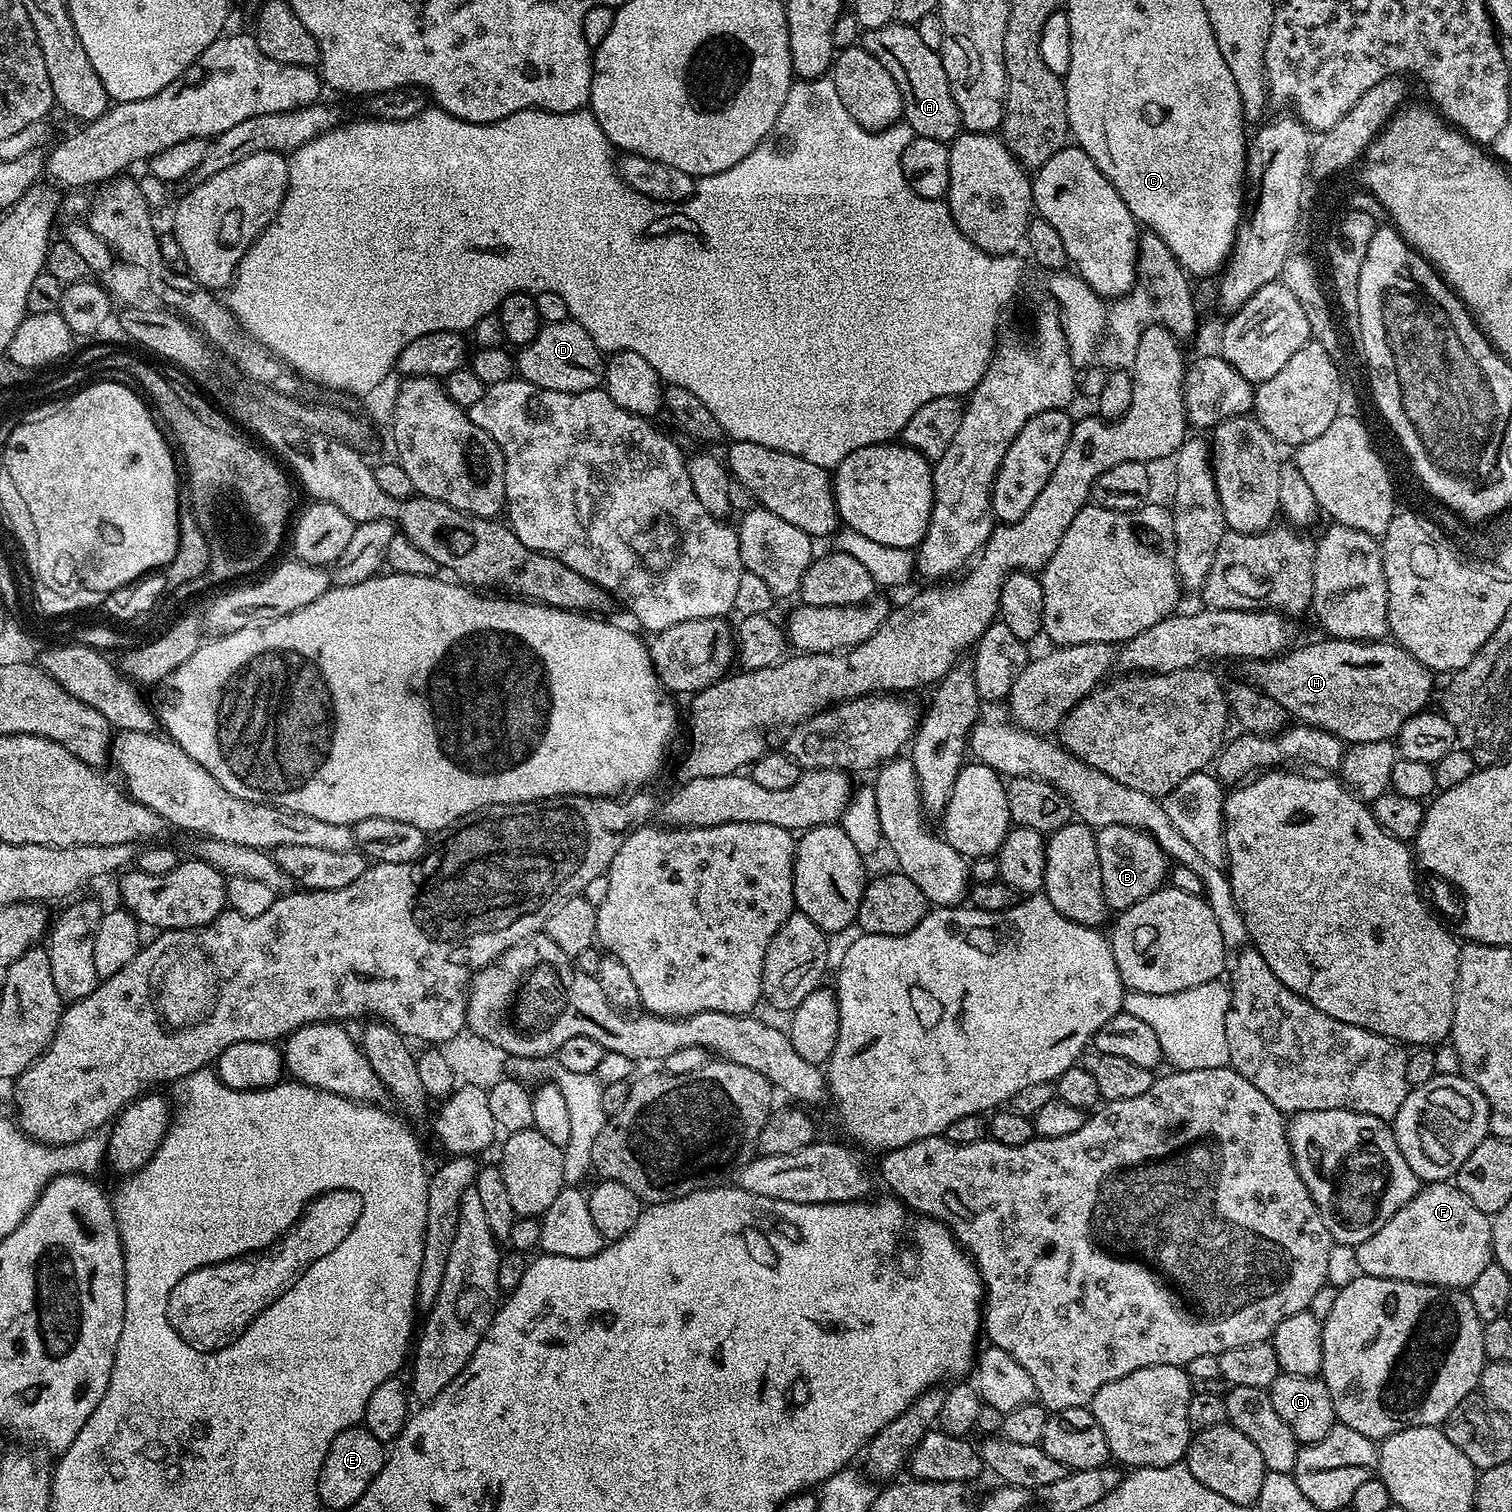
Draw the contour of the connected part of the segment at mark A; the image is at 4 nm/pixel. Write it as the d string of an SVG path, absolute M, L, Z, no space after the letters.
M893 22L886 26L867 29L862 36L862 46L867 52L874 54L874 58L878 58L878 62L882 62L882 66L886 66L890 78L894 78L904 99L903 123L909 124L917 137L951 142L955 136L960 135L962 125L958 102L954 102L954 94L950 94L950 82L946 78L946 70L940 53L930 50L930 46L926 46L926 42L922 42L922 38L918 38L918 30L915 26Z

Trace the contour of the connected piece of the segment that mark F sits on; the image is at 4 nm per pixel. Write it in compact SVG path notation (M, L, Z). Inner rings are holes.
M1428 1182L1421 1187L1414 1198L1410 1198L1410 1202L1406 1202L1406 1206L1402 1206L1402 1210L1398 1210L1398 1214L1394 1214L1394 1218L1390 1218L1390 1222L1386 1222L1386 1226L1382 1226L1382 1230L1378 1230L1378 1234L1370 1234L1370 1238L1366 1238L1366 1242L1355 1245L1355 1250L1356 1261L1363 1275L1373 1276L1374 1278L1394 1278L1402 1282L1418 1282L1419 1284L1429 1284L1439 1288L1467 1290L1476 1281L1478 1274L1482 1274L1482 1270L1486 1270L1486 1266L1493 1263L1492 1216L1478 1210L1478 1206L1474 1206L1474 1202L1470 1202L1470 1198L1466 1198L1466 1194L1462 1194L1462 1190L1456 1187L1455 1183Z

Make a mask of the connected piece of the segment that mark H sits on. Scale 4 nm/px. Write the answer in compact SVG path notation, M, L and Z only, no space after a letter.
M1323 639L1316 640L1313 644L1301 643L1293 650L1274 656L1270 660L1245 660L1242 664L1243 679L1256 685L1270 698L1274 698L1274 702L1278 702L1278 706L1282 706L1293 721L1308 724L1318 730L1326 730L1348 746L1362 742L1392 740L1399 734L1402 722L1406 722L1406 718L1429 707L1428 699L1432 696L1434 673L1432 669L1422 666L1418 658L1411 656L1399 644L1384 640L1369 642Z

